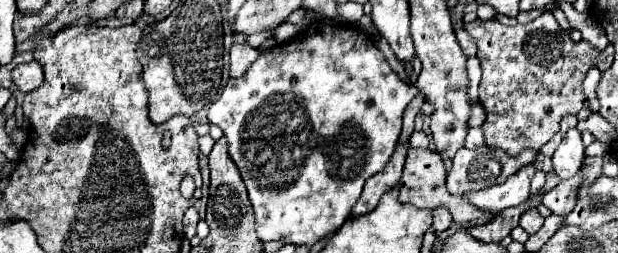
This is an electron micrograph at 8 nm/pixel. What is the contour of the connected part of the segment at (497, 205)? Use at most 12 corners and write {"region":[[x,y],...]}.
{"region":[[535,165],[521,167],[497,187],[465,199],[481,209],[503,211],[529,199]]}

